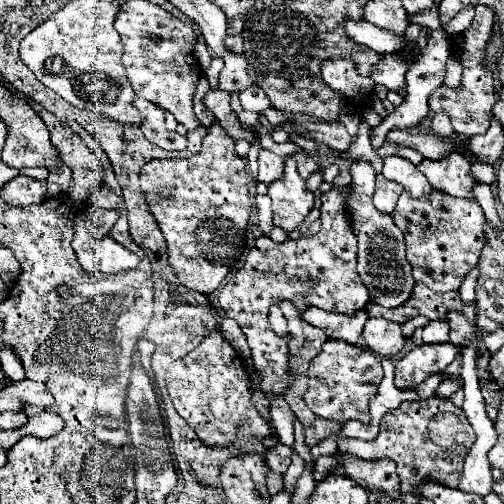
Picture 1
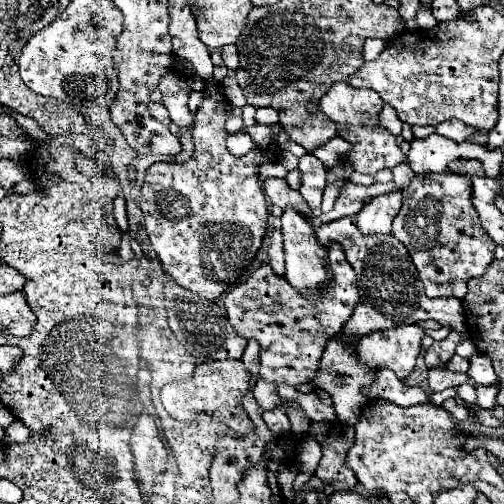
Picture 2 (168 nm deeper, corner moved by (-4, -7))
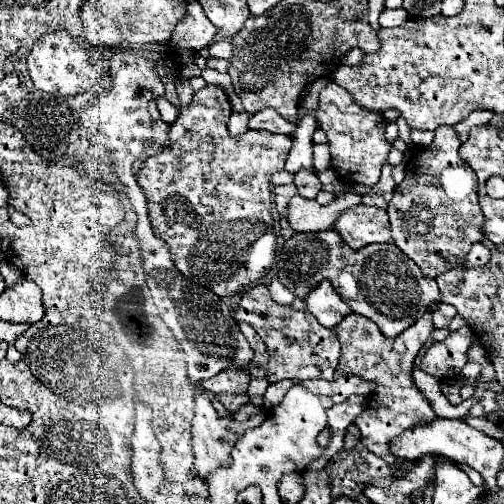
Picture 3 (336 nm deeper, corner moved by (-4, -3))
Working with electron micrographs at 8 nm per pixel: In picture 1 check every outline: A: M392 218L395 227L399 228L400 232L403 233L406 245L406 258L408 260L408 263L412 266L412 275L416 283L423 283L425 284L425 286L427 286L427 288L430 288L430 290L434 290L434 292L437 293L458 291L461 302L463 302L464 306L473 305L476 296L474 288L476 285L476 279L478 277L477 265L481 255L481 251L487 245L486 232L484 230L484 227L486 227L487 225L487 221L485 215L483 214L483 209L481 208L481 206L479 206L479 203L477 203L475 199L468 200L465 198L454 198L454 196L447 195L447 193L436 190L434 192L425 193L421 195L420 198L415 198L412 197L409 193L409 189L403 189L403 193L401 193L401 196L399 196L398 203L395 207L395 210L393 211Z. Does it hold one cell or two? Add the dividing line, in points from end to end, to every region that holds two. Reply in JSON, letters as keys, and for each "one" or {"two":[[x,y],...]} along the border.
{"A":{"two":[[476,266],[467,273],[460,283],[458,291]]}}

